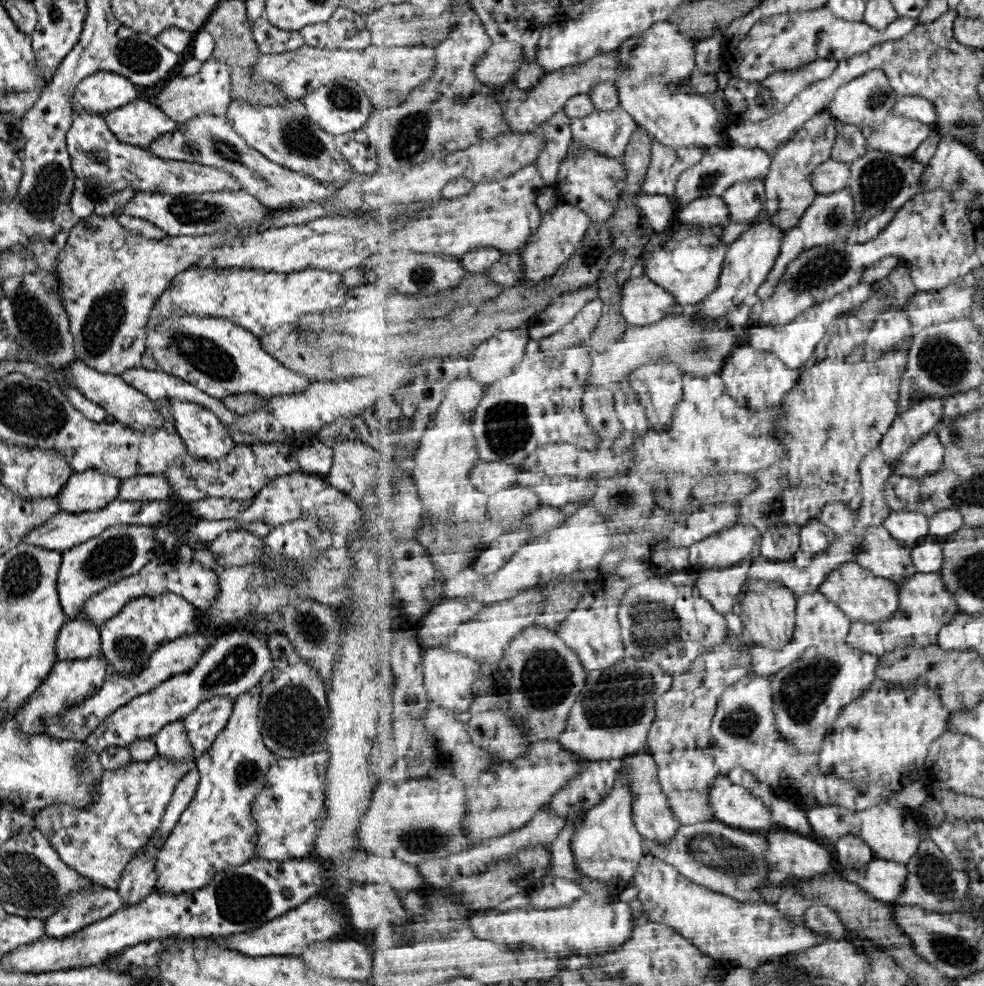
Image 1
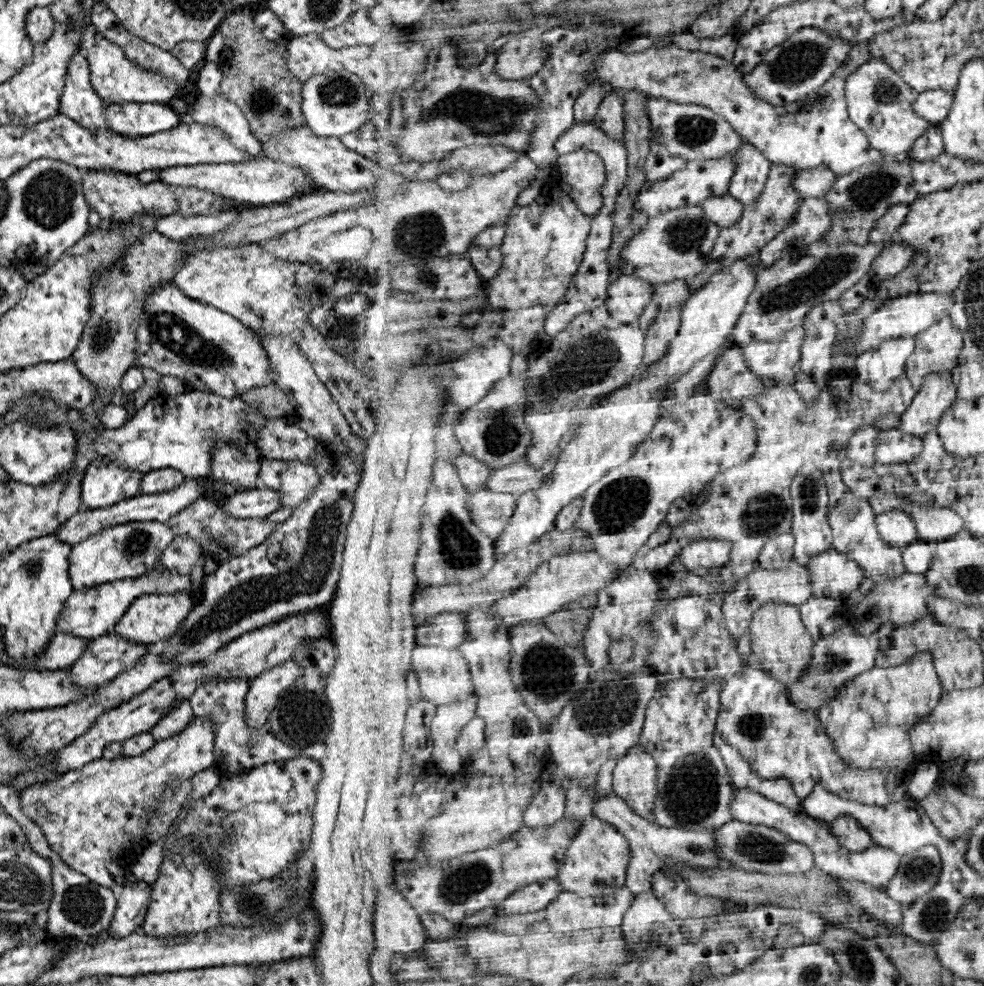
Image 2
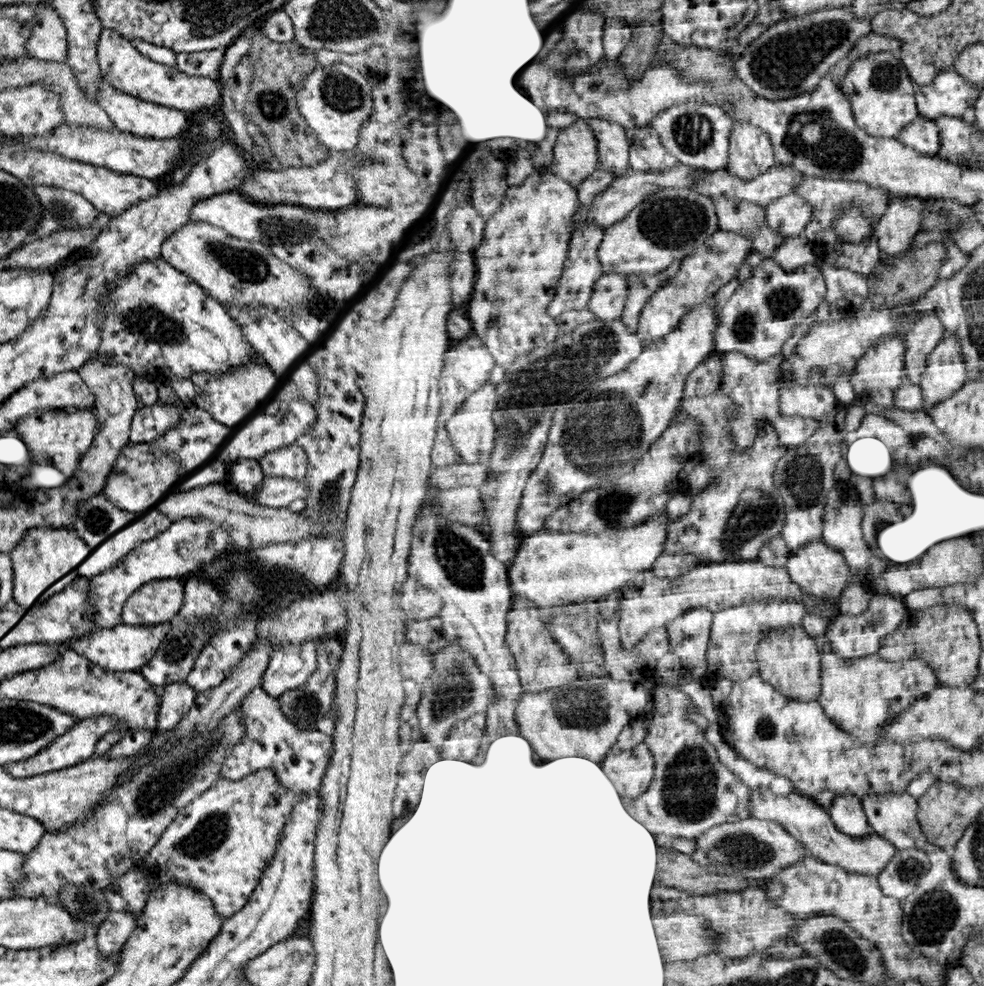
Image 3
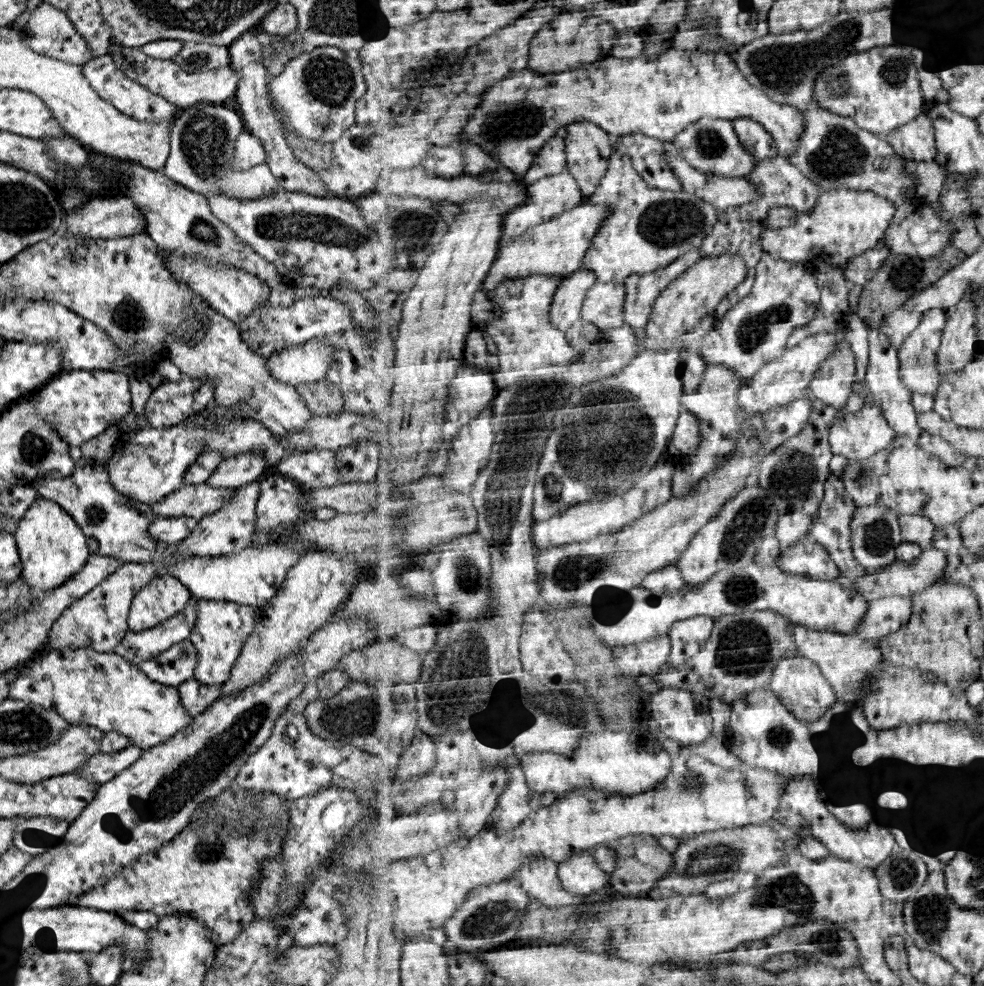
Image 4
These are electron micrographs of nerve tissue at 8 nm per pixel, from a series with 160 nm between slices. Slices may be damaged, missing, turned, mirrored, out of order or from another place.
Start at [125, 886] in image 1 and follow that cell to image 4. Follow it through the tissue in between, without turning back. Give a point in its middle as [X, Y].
[105, 969]

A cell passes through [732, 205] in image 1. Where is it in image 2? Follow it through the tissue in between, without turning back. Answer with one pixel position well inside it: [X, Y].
[754, 169]

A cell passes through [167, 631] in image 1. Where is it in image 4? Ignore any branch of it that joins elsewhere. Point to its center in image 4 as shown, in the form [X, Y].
[163, 598]

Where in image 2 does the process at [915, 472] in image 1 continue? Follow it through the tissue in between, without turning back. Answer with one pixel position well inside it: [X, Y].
[896, 446]

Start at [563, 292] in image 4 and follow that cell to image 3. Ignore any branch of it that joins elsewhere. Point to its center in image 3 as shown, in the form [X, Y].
[584, 270]

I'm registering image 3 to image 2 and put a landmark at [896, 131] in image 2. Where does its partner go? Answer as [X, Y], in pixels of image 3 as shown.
[892, 127]

